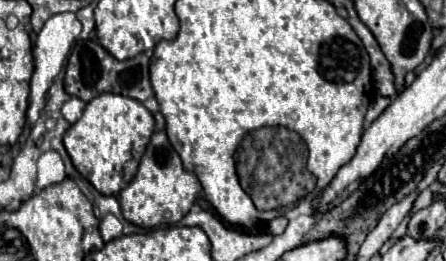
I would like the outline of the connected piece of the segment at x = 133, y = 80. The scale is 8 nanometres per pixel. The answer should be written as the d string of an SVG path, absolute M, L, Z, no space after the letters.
M76 42L70 58L68 58L68 68L66 68L66 78L64 78L64 88L68 94L82 98L84 102L96 98L102 92L114 92L114 94L126 94L130 98L136 98L140 102L154 98L154 90L150 86L150 76L148 76L148 56L138 54L136 58L126 62L116 60L112 54L108 54L100 44L96 42Z

